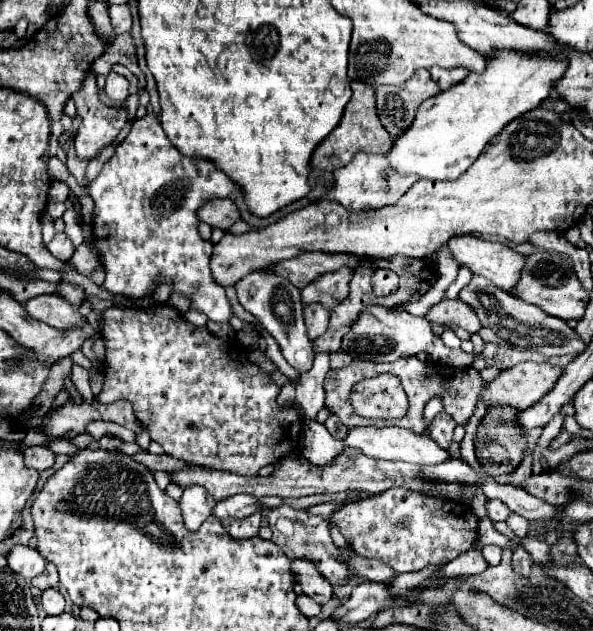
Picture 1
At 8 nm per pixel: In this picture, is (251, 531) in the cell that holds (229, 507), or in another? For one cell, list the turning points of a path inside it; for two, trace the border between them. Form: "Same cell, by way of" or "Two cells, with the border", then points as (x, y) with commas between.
Two cells, with the border (222, 522), (224, 520), (227, 520), (228, 518), (242, 519), (248, 517), (249, 515), (252, 515), (254, 512), (258, 510)

